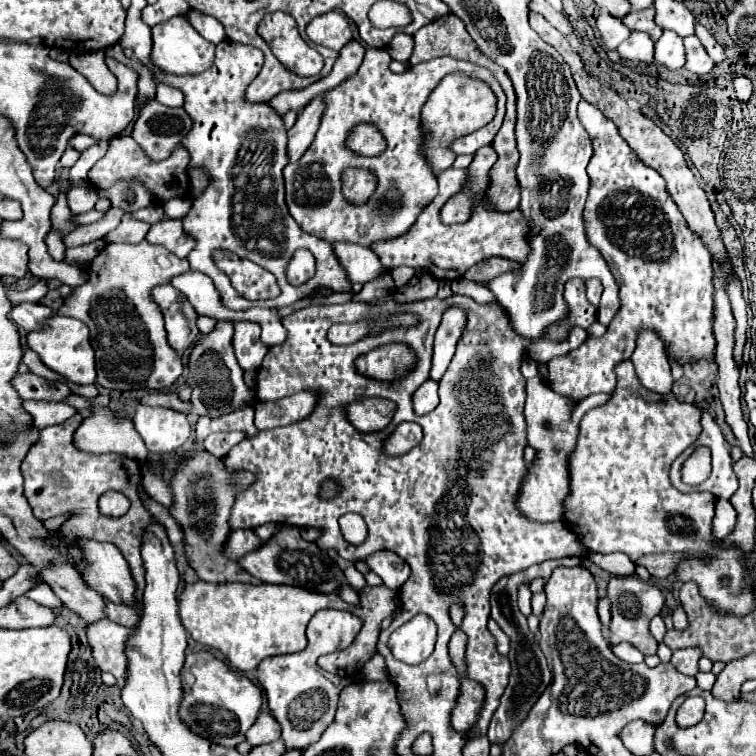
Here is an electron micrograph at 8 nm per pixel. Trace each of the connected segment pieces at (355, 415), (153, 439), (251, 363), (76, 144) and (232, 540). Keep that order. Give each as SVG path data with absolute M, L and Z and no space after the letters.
M360 397L346 405L346 419L362 433L382 431L394 417L396 403L382 397Z
M138 405L132 421L152 453L170 453L180 449L192 431L184 413L164 407Z
M234 323L234 337L232 347L238 365L242 371L258 369L268 347L260 341L260 325L258 323Z
M74 135L74 137L70 139L70 147L78 149L78 151L88 149L88 147L90 147L90 145L94 145L94 143L96 143L96 139L94 139L94 137L90 137L90 135Z
M238 529L238 531L232 531L230 537L228 537L228 543L224 547L224 555L230 555L230 557L242 557L246 555L248 551L254 551L258 549L260 545L264 545L264 541L260 537L256 537L256 533L252 529Z

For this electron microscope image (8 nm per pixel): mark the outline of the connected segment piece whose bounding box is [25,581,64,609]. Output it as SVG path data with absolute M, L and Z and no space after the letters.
M38 582L34 589L28 591L25 594L26 597L31 598L32 600L40 603L43 606L49 608L60 608L64 606L64 604L55 596L49 585L44 582Z

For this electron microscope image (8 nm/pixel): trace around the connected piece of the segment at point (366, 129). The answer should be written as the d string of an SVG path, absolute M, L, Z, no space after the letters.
M360 123L350 131L350 139L346 143L346 147L350 149L384 149L386 141L382 137L382 133L376 129L376 125L372 123Z

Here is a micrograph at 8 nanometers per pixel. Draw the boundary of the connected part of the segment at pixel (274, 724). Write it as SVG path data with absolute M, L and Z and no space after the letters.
M260 713L256 723L246 733L246 739L252 745L264 745L264 743L272 743L272 741L280 739L280 733L282 733L280 723L270 713Z

